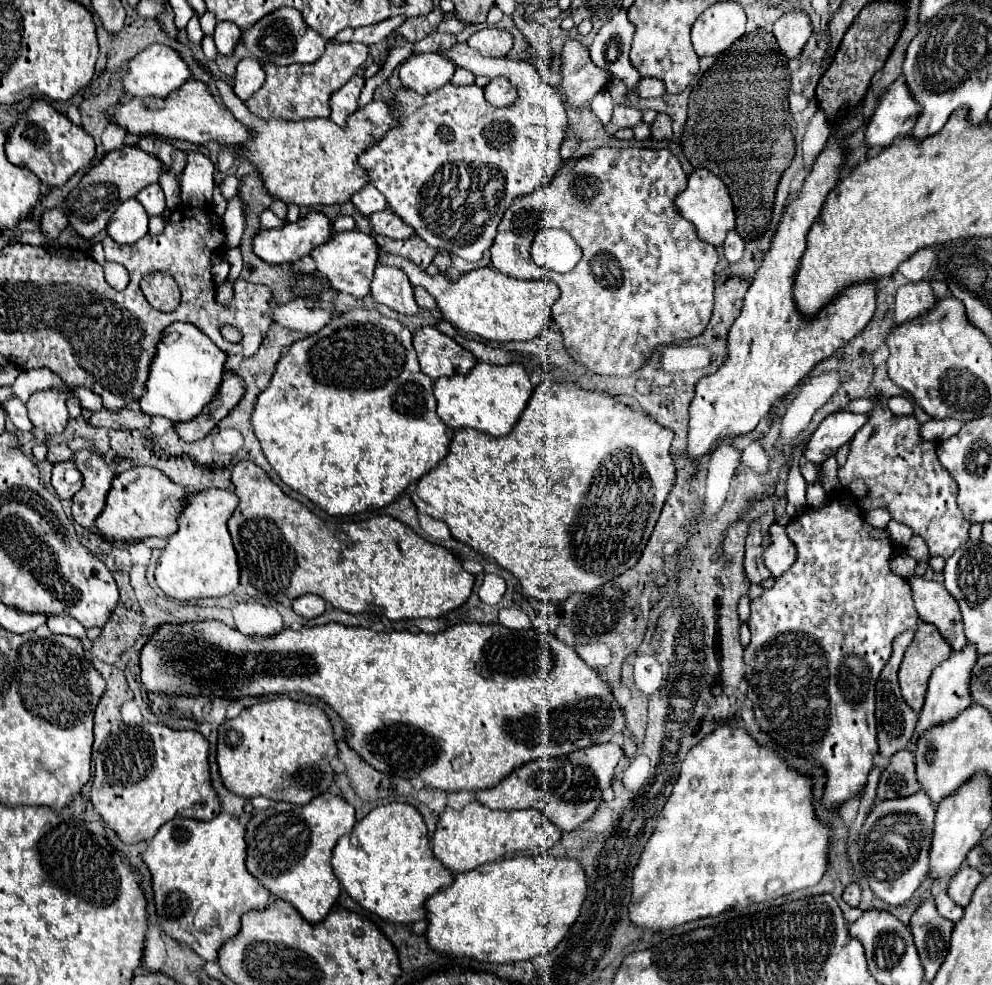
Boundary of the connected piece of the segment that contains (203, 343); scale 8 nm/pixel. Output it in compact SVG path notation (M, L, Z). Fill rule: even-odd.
M173 322L163 330L157 344L153 362L149 364L149 376L145 392L139 398L141 412L149 416L163 416L173 422L191 420L201 408L213 400L223 376L223 364L227 356L221 352L201 330L187 322Z

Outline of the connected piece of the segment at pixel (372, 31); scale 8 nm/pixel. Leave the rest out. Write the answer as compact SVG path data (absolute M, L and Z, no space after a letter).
M393 16L389 20L371 24L371 26L363 26L363 28L345 28L337 34L335 40L345 40L345 42L361 42L361 44L377 44L381 40L385 40L393 30L397 30L401 24L405 22L405 16Z

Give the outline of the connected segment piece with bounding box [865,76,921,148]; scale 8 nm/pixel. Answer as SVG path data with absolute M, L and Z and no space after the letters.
M901 76L881 96L871 120L865 128L865 144L869 148L887 148L893 140L909 134L921 114L921 104L913 98L905 78Z

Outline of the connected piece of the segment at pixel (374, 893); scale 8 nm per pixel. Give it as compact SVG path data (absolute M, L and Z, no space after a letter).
M401 802L377 806L355 824L349 836L339 838L333 850L333 870L347 894L365 910L401 924L425 920L427 898L455 880L435 858L419 810Z

